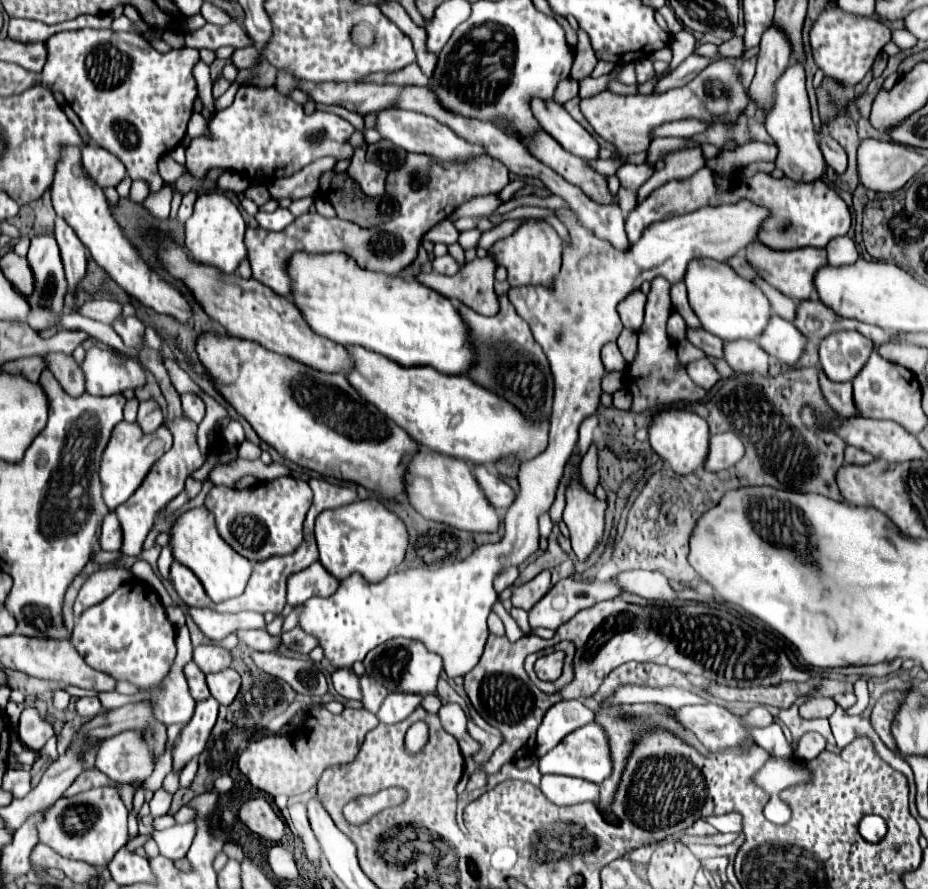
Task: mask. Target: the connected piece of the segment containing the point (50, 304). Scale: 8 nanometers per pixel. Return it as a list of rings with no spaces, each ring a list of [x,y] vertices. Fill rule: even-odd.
[[[40,234],[34,236],[32,244],[30,244],[30,250],[28,250],[28,264],[30,264],[30,270],[34,274],[34,292],[30,296],[26,296],[26,300],[30,304],[30,314],[28,314],[26,322],[36,332],[56,328],[58,320],[60,320],[60,314],[62,314],[62,308],[64,308],[64,296],[68,292],[68,282],[66,282],[66,276],[64,276],[64,268],[62,268],[56,238],[40,236]]]

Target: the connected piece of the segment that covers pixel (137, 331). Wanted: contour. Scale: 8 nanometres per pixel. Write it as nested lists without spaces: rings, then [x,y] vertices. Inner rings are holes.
[[[118,316],[112,328],[116,330],[116,334],[122,338],[122,342],[128,348],[138,348],[138,350],[144,348],[144,328],[146,326],[136,316],[130,316],[130,318]]]

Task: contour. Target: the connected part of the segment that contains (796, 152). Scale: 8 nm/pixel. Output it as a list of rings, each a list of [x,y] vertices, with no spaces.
[[[790,64],[774,88],[776,88],[774,104],[766,112],[766,130],[778,148],[778,156],[774,164],[784,172],[786,178],[794,182],[816,182],[826,174],[826,162],[822,158],[822,152],[818,148],[818,140],[814,134],[814,124],[812,124],[810,104],[806,94],[804,66]]]

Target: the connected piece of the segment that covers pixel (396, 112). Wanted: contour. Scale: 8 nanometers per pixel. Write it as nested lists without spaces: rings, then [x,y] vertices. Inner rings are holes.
[[[386,108],[380,110],[376,116],[376,126],[378,134],[384,140],[390,140],[392,144],[408,150],[408,152],[420,152],[420,154],[432,154],[440,160],[456,160],[462,162],[468,156],[478,156],[484,154],[482,148],[478,148],[476,144],[466,144],[466,140],[454,136],[454,132],[450,132],[450,128],[434,122],[430,116],[422,116],[418,112],[410,112],[410,110],[400,110],[400,108]]]

